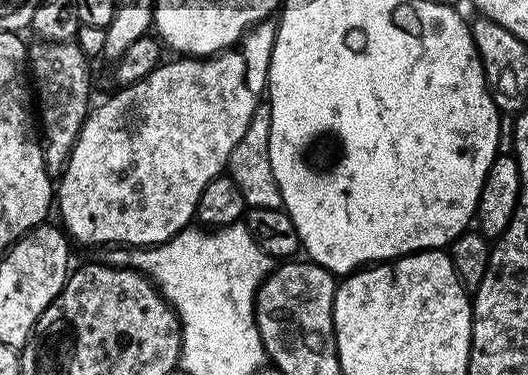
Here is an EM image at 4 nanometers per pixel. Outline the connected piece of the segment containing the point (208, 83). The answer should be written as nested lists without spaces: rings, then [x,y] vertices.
[[[266,21],[256,23],[245,33],[241,42],[236,47],[221,52],[220,55],[208,57],[177,57],[174,63],[162,62],[154,71],[147,73],[139,81],[131,85],[114,90],[110,99],[105,99],[101,104],[90,110],[89,116],[83,121],[83,129],[77,138],[77,144],[71,149],[71,157],[65,166],[65,172],[59,176],[55,187],[55,211],[61,214],[60,226],[67,232],[74,244],[86,243],[89,247],[100,248],[102,245],[120,245],[122,247],[154,247],[157,243],[165,243],[175,237],[186,227],[194,222],[199,205],[199,197],[203,197],[203,189],[207,189],[209,182],[222,174],[228,168],[231,149],[239,145],[243,133],[247,133],[247,125],[251,125],[251,113],[263,102],[269,85],[269,66],[271,53],[277,36],[276,22]]]

